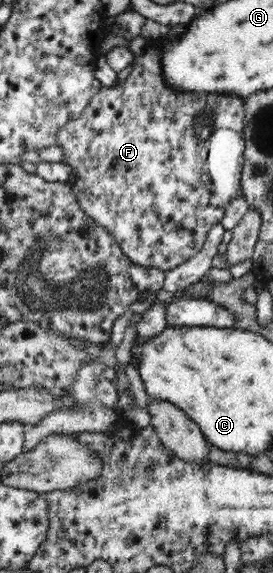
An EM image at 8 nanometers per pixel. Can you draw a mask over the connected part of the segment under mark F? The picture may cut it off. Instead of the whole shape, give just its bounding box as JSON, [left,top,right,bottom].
[56,25,245,272]

